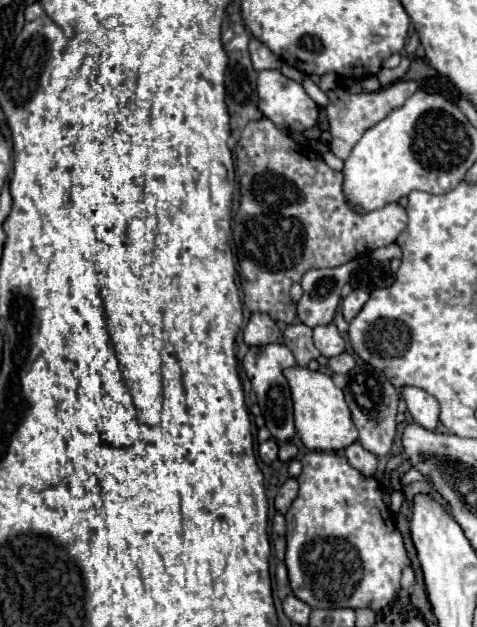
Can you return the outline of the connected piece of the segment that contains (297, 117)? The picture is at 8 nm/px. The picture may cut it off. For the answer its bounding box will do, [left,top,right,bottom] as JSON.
[258,70,318,132]

